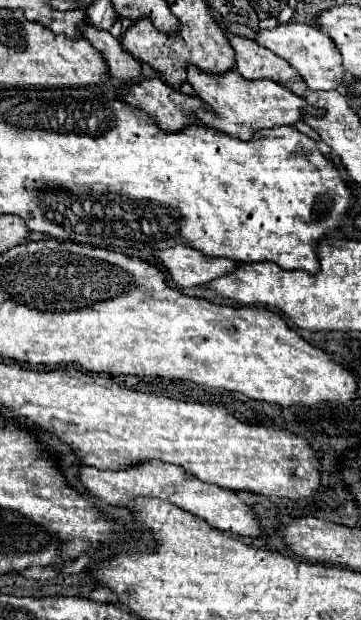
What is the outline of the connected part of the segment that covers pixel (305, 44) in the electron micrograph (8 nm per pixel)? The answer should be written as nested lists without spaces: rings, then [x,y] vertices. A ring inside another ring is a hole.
[[[287,23],[287,25],[277,25],[273,29],[257,29],[255,41],[271,49],[275,55],[283,57],[287,63],[291,63],[297,69],[297,73],[303,77],[303,81],[309,85],[309,89],[315,89],[315,91],[339,89],[343,81],[339,51],[335,49],[335,43],[331,41],[331,37],[321,33],[317,27],[305,25],[305,23]]]

